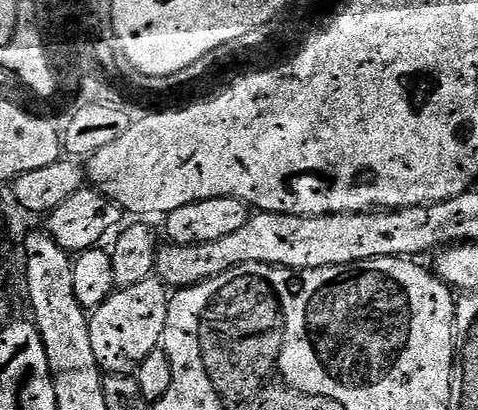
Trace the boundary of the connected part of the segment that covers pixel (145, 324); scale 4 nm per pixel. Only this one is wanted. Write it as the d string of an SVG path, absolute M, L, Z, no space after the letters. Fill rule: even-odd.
M151 276L140 280L140 284L115 289L92 311L89 315L92 349L96 351L96 360L103 371L133 371L153 350L159 349L170 300L166 283Z

